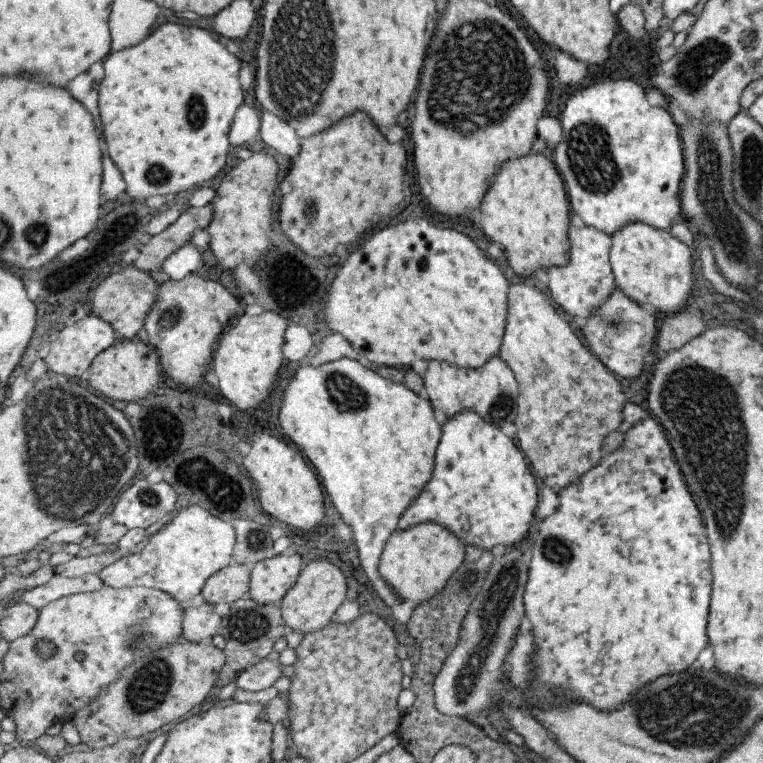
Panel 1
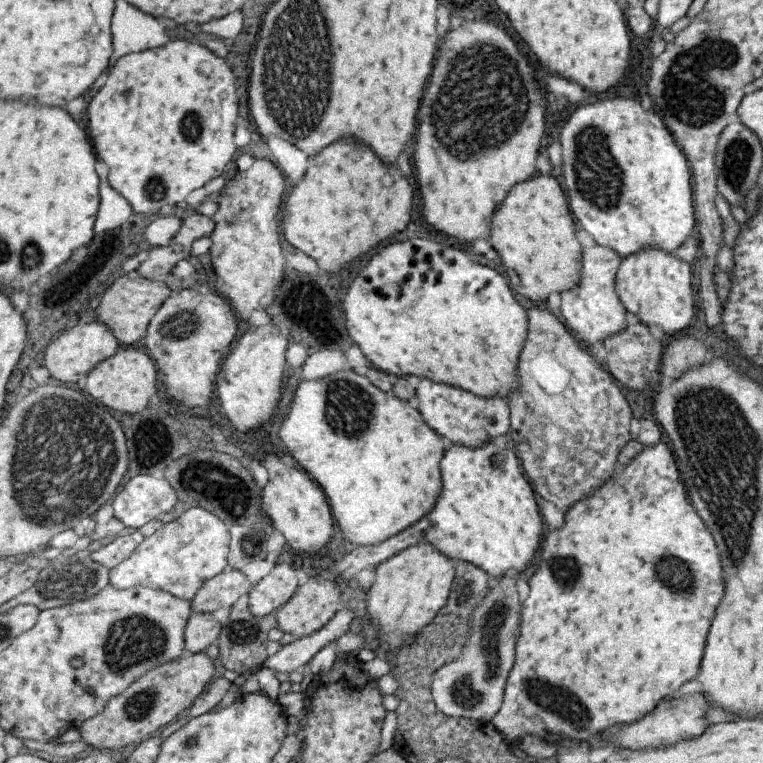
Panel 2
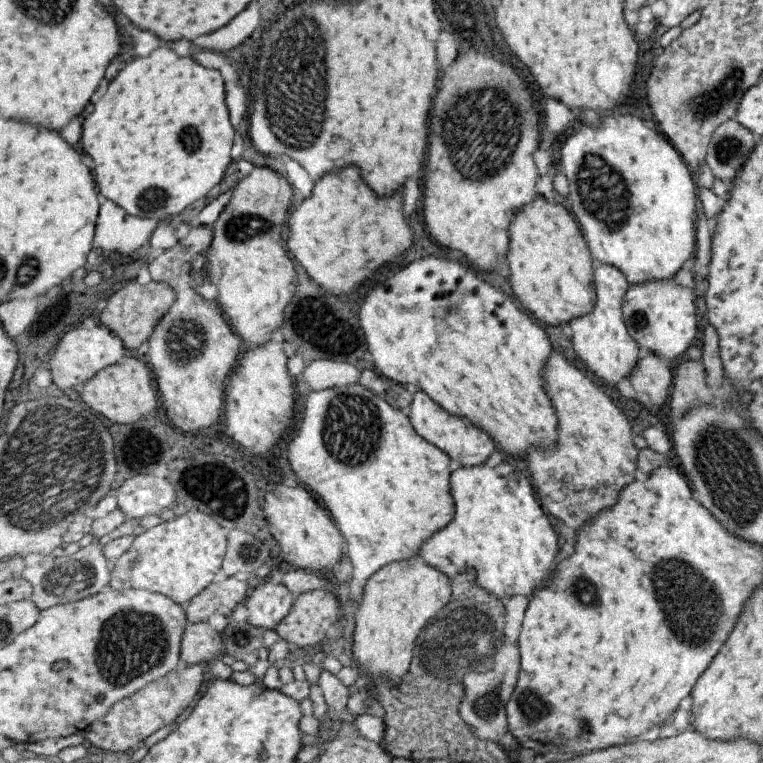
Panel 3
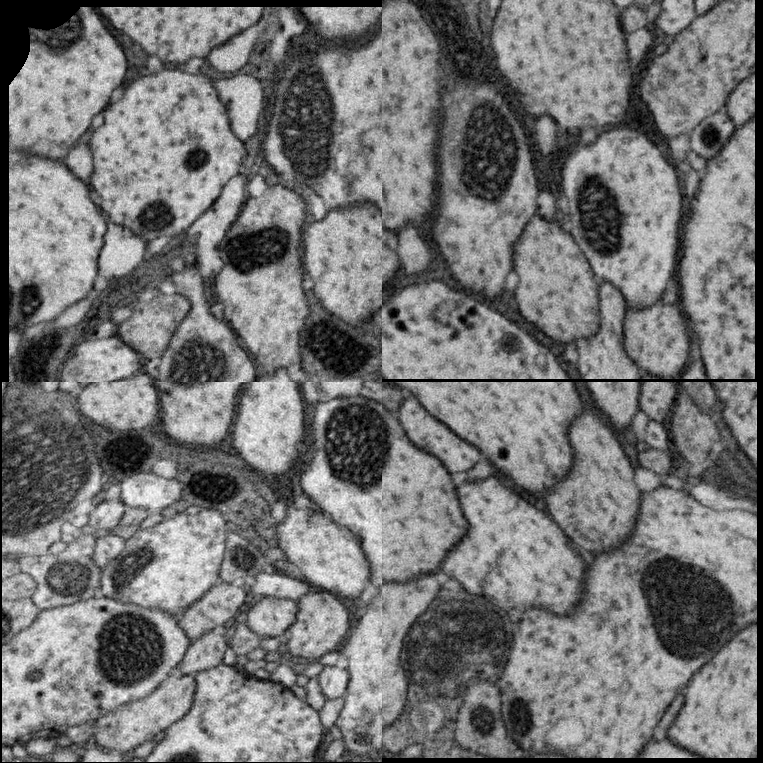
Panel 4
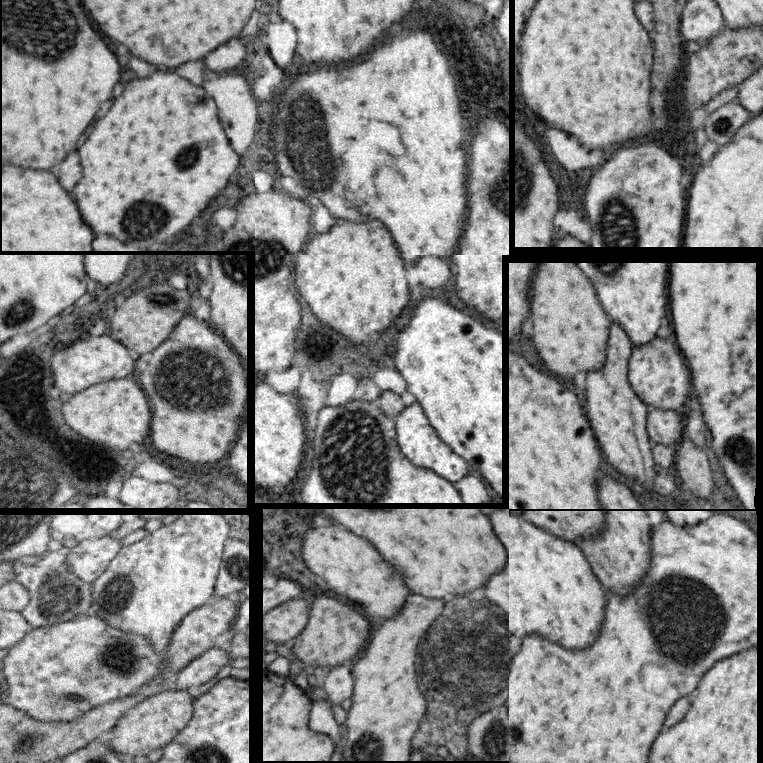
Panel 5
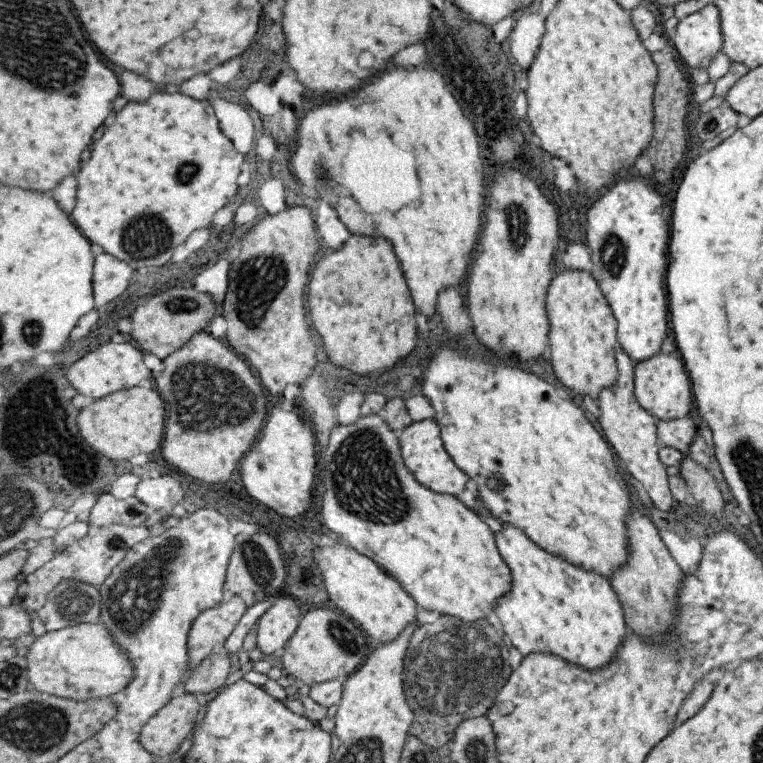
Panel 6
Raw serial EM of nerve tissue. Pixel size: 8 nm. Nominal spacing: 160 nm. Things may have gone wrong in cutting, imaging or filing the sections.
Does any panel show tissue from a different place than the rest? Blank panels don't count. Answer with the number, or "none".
none

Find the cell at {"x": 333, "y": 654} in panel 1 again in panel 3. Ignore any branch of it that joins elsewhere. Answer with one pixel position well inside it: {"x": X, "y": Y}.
{"x": 350, "y": 762}

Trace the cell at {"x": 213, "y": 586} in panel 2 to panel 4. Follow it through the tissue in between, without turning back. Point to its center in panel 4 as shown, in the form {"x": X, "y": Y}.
{"x": 216, "y": 609}

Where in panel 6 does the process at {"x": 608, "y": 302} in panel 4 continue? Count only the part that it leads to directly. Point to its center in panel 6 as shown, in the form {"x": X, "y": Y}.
{"x": 632, "y": 431}

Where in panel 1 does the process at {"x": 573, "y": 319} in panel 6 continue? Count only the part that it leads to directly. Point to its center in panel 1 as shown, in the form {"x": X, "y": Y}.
{"x": 527, "y": 212}

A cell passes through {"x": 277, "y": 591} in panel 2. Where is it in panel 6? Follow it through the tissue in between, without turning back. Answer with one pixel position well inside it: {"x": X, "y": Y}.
{"x": 277, "y": 627}

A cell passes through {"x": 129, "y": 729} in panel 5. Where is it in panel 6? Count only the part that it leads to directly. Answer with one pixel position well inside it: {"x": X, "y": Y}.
{"x": 175, "y": 724}

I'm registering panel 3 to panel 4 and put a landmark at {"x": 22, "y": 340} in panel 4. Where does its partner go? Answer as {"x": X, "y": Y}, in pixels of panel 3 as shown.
{"x": 14, "y": 333}

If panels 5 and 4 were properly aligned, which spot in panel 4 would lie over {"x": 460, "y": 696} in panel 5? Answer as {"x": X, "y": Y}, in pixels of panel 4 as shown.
{"x": 445, "y": 693}

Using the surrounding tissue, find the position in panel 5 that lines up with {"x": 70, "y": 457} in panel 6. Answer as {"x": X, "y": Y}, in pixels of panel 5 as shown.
{"x": 62, "y": 456}

